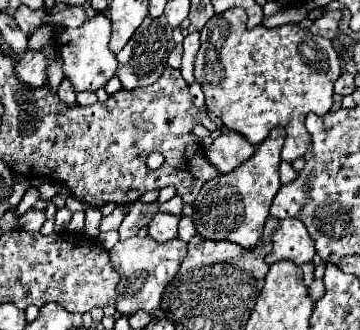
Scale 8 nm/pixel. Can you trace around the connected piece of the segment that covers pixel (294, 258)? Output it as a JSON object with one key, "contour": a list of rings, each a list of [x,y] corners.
{"contour":[[[282,219],[278,231],[272,235],[272,243],[272,253],[266,257],[270,265],[284,259],[290,259],[296,265],[304,265],[312,263],[312,257],[316,255],[314,241],[298,219]]]}

